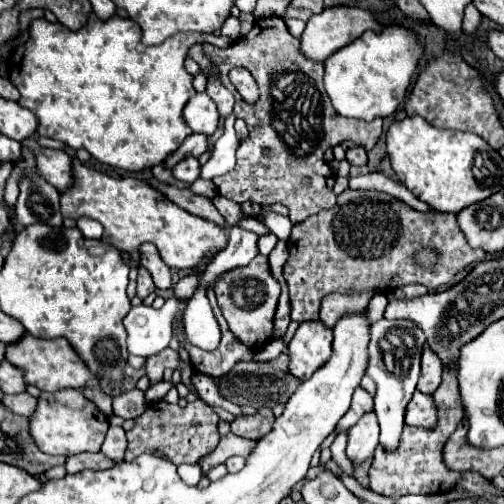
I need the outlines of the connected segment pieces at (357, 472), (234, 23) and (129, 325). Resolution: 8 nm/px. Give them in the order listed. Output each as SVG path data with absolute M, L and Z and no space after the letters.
M364 460L364 462L360 462L360 464L354 464L354 472L352 472L352 476L360 482L360 486L364 486L364 488L368 488L368 470L370 470L370 464L372 464L372 460Z
M230 16L230 18L228 18L228 22L224 22L224 26L222 26L220 34L228 36L230 40L236 40L236 38L240 36L240 20L238 20L238 18L234 18L234 16Z
M174 296L156 312L146 312L144 304L132 308L124 318L124 326L128 330L128 352L148 358L168 348L176 308L178 300Z

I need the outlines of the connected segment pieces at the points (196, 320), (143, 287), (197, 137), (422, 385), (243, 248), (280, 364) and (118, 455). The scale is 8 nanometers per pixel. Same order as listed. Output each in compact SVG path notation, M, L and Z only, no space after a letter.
M200 284L194 296L188 300L184 312L184 334L190 344L200 346L204 350L216 350L220 342L220 328L206 298L204 284Z
M138 268L138 298L146 298L150 292L154 292L156 290L156 286L154 286L154 282L152 282L152 276L148 274L148 270L146 268Z
M192 134L184 140L184 144L176 150L176 154L172 154L172 158L168 158L168 162L164 162L166 168L174 168L180 160L184 160L186 156L202 156L208 148L208 136L204 134Z
M424 346L418 390L424 392L424 394L434 394L438 390L438 386L440 386L440 380L442 380L440 376L442 376L440 360L436 358L436 354L432 354L432 350L428 346Z
M230 228L228 246L224 248L224 252L216 256L216 262L212 262L212 266L206 268L202 280L212 282L230 268L246 266L254 260L256 254L258 254L258 234L244 228Z
M282 352L278 358L270 360L270 362L238 362L228 374L218 378L218 388L220 394L230 400L232 404L238 406L250 406L250 408L274 408L276 404L286 404L288 398L292 396L292 392L300 386L298 378L292 378L292 374L288 374L288 354Z
M111 425L106 433L104 444L102 444L102 452L114 462L122 462L126 449L126 431L121 426Z

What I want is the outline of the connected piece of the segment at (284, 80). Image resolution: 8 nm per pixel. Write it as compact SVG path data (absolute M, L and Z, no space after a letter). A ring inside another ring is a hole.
M282 18L256 20L254 28L228 48L196 43L188 54L200 64L206 76L218 71L218 78L236 96L234 114L244 118L250 132L238 148L236 168L214 178L218 194L236 204L246 200L262 206L280 202L290 208L290 220L294 224L304 222L320 210L332 208L336 204L336 194L332 192L334 182L324 152L344 140L358 142L366 146L366 150L372 150L382 136L382 120L360 122L336 114L328 94L324 94L324 62L310 60L300 52L300 38L288 32ZM238 66L246 68L258 82L260 98L254 104L240 100L240 94L234 92L228 80L228 72ZM304 178L310 178L310 184L304 184Z

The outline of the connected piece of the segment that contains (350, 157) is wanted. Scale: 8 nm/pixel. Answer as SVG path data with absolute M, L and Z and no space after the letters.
M352 148L352 150L346 150L346 160L350 162L350 166L366 166L368 154L364 148Z

